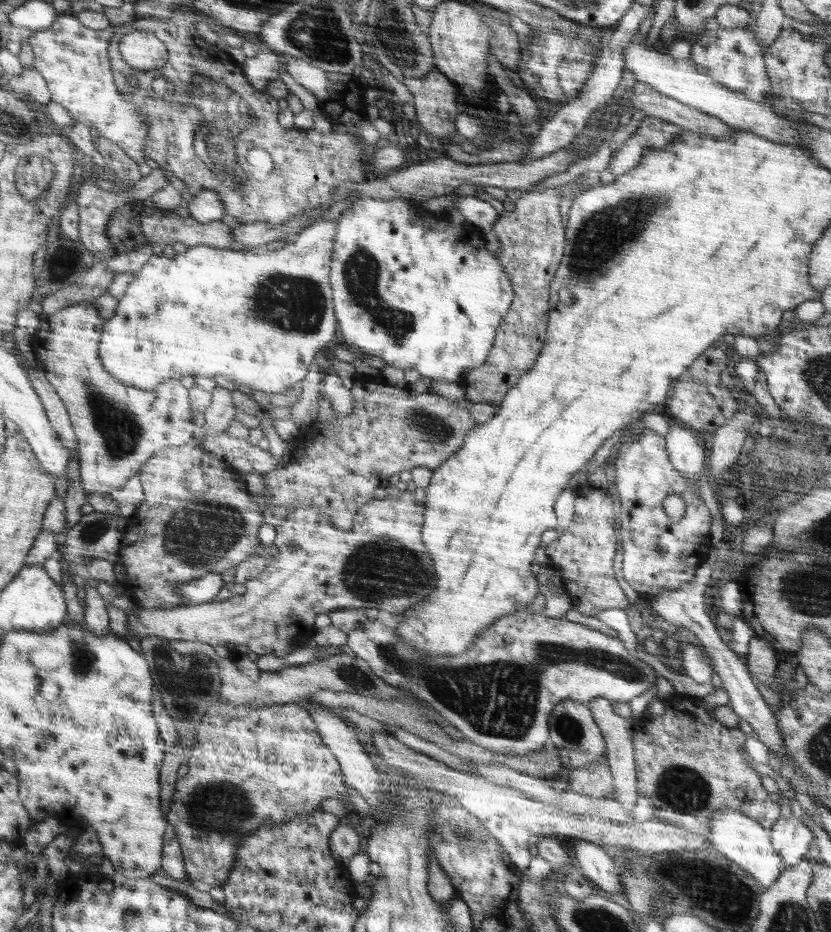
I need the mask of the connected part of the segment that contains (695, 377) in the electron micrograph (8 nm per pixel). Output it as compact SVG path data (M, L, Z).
M720 347L707 348L706 352L702 352L698 362L695 361L691 364L692 368L686 370L686 376L682 375L682 380L676 380L678 384L674 384L672 398L668 402L668 412L665 413L679 418L682 423L692 424L692 428L708 432L714 432L716 428L732 420L738 410L738 404L734 402L736 398L730 396L724 383L720 384L720 372L722 368L726 368L726 362L728 356Z

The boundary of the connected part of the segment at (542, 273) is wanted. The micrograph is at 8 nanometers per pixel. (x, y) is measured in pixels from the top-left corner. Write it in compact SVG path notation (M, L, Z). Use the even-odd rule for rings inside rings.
M554 189L532 190L515 202L515 210L504 212L493 224L493 230L502 245L495 256L501 260L508 273L514 276L514 312L506 316L506 324L498 328L498 344L489 352L490 364L486 368L468 370L462 376L460 385L464 387L463 404L490 404L499 406L518 379L537 362L544 350L548 335L549 288L552 278L561 267L564 253L564 223L560 220L558 202L561 196Z

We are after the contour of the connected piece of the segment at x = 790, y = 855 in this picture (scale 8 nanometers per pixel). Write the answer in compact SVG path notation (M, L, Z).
M790 812L778 819L770 828L770 842L776 855L780 855L783 869L802 862L808 855L812 840L814 832Z

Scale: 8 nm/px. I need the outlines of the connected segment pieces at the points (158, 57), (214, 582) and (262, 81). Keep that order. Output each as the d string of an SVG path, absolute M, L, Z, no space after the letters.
M139 30L127 33L120 52L126 63L146 73L165 67L169 58L168 47L158 35Z
M212 573L190 583L180 583L177 592L189 605L198 605L217 601L227 586L222 573Z
M260 50L253 57L246 57L242 63L246 80L249 80L254 88L258 88L258 91L263 92L268 83L279 78L279 68L285 65L282 57L272 50Z

